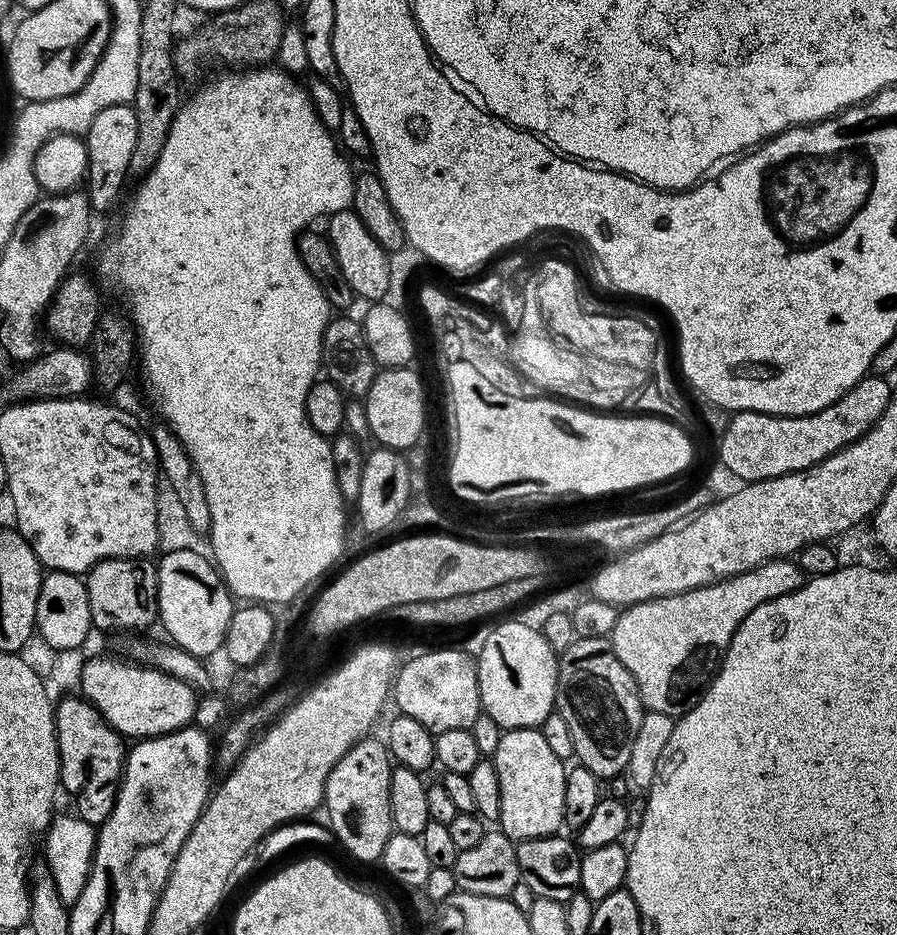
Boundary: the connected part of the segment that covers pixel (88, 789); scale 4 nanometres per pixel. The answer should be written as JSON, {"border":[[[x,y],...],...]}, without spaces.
{"border":[[[79,694],[55,705],[56,741],[60,751],[60,783],[76,803],[75,815],[99,826],[116,805],[116,790],[124,775],[126,740],[100,717],[94,705]]]}

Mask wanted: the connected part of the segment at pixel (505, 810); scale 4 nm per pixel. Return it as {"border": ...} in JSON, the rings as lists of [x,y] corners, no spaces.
{"border":[[[534,728],[505,731],[494,757],[498,770],[498,786],[502,786],[502,810],[499,831],[514,842],[554,836],[564,824],[566,806],[566,764],[553,754],[546,738]]]}

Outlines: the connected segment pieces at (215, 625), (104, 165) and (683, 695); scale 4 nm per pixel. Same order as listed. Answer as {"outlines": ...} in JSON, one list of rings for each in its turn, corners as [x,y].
{"outlines":[[[[176,548],[162,556],[156,564],[158,620],[161,625],[164,623],[172,639],[169,641],[192,656],[209,658],[215,652],[219,653],[224,647],[226,630],[234,611],[234,597],[228,591],[223,576],[205,553],[204,557],[192,548]]],[[[126,104],[106,107],[94,116],[90,130],[85,132],[88,170],[86,195],[95,213],[100,214],[110,209],[119,198],[124,182],[129,179],[130,174],[124,171],[124,165],[130,164],[132,152],[136,147],[137,133],[136,114],[133,107]]],[[[791,559],[767,560],[754,570],[746,570],[728,580],[627,605],[610,637],[612,651],[635,678],[645,709],[671,718],[690,711],[720,671],[724,651],[730,646],[742,618],[754,606],[798,590],[805,579],[799,563]]]]}

